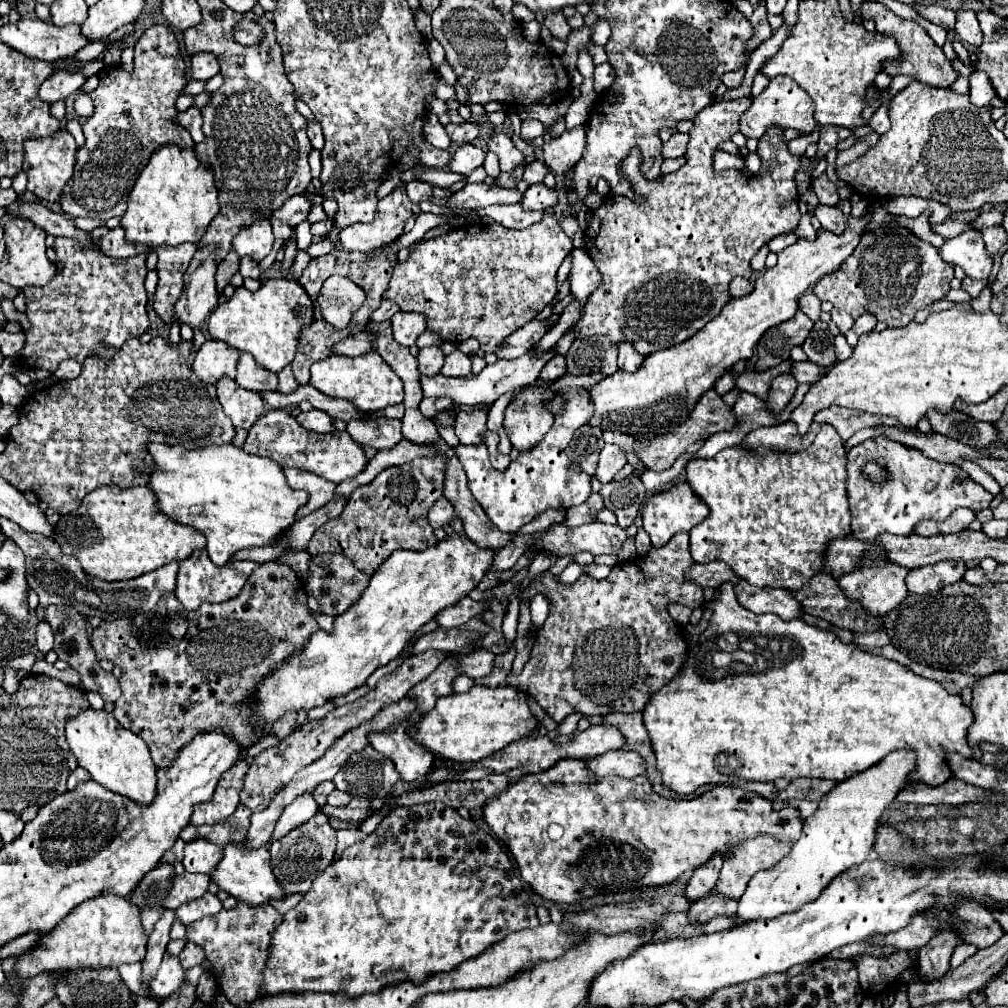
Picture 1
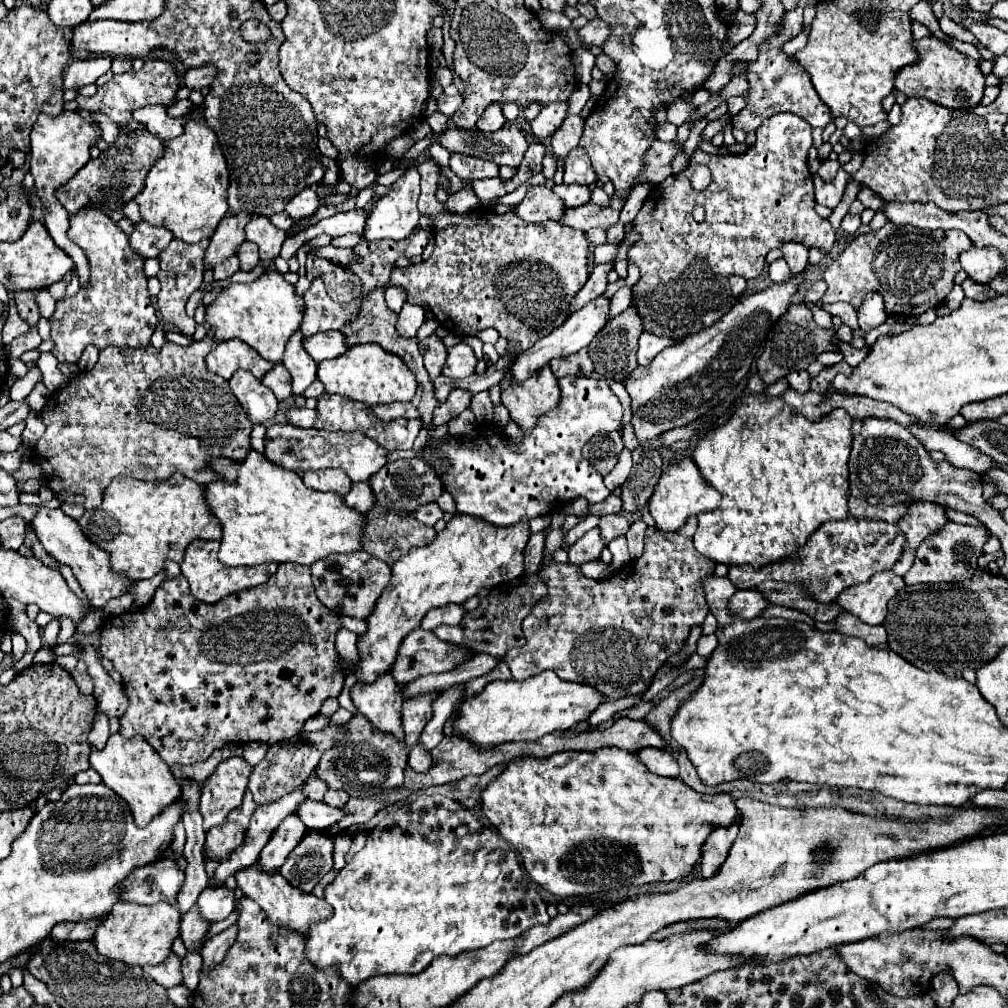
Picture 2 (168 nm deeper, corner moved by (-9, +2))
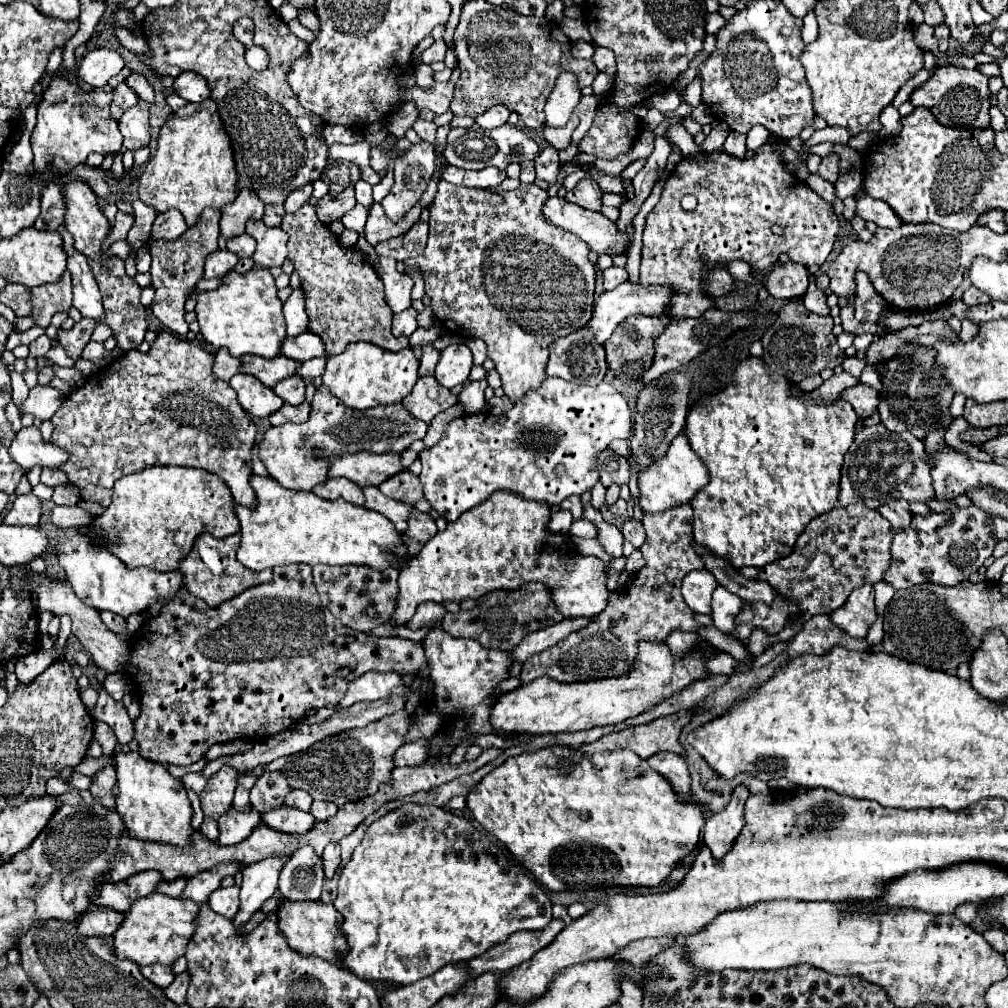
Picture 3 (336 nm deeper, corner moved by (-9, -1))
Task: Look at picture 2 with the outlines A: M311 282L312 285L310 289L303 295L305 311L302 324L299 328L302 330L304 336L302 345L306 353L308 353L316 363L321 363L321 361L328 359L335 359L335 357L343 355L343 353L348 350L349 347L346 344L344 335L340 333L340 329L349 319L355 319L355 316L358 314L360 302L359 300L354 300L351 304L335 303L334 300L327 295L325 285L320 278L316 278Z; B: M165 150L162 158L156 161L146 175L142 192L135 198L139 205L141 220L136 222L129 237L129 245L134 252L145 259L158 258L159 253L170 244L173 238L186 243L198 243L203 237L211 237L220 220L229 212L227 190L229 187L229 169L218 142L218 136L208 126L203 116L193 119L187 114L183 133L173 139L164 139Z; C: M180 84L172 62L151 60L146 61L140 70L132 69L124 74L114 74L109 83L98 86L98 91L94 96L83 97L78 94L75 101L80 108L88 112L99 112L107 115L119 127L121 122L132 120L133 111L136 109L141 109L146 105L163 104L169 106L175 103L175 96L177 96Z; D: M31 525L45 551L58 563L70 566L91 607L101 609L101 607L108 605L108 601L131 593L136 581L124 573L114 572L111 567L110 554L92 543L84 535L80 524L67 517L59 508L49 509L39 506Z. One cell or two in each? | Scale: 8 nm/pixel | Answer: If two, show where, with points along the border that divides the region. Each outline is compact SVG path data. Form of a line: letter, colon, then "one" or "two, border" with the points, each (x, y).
A: two, border (339, 330), (319, 331), (304, 338)
B: two, border (140, 220), (165, 226), (174, 237)
C: one
D: one

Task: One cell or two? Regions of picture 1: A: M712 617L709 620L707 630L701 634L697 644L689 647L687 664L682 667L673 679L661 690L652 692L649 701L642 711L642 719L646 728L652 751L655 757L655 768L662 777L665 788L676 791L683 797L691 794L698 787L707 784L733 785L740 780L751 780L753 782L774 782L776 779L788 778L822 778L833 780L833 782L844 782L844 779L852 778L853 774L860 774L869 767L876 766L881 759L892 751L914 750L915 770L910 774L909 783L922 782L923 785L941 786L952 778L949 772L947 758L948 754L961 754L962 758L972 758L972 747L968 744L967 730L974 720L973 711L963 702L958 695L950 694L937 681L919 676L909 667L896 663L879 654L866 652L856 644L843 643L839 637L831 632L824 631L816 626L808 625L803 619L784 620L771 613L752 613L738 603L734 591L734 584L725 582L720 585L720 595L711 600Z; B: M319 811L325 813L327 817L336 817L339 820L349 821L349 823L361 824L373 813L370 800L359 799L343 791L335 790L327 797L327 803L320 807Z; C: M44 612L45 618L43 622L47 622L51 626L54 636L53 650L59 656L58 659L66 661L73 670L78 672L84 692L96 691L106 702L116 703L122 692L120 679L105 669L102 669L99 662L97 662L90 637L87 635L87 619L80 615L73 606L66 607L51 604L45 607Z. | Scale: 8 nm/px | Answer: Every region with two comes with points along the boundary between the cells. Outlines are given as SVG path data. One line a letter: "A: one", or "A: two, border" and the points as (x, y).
A: one
B: two, border (351, 798), (344, 806), (326, 804)
C: one

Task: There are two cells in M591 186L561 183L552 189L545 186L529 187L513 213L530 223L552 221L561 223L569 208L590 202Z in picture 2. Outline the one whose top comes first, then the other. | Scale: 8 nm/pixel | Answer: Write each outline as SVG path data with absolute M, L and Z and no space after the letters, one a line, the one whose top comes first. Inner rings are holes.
M563 182L560 185L556 184L551 191L553 191L555 195L558 195L558 197L561 197L566 207L576 208L590 202L591 189L592 187L588 185L578 183L566 184Z
M545 186L529 187L525 195L513 213L530 223L539 224L545 221L561 223L569 209L561 197Z

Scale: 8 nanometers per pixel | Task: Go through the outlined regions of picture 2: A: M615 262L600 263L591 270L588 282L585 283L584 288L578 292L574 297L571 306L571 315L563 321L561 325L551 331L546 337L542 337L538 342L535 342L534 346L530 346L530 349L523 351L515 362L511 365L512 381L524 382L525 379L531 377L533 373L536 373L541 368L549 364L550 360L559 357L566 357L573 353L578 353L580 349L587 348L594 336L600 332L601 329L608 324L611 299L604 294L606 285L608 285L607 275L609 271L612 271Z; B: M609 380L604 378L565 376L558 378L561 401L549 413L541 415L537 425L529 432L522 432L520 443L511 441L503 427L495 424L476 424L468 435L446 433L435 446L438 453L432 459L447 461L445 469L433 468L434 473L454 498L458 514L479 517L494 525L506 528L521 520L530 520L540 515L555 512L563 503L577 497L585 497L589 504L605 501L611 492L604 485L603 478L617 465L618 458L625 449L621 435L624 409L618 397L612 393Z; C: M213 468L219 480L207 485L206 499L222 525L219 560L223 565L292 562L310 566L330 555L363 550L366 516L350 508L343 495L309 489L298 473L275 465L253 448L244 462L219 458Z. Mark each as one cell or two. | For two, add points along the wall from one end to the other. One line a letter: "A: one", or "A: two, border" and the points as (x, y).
A: two, border (603, 293), (587, 302), (571, 312)
B: two, border (620, 432), (612, 430), (595, 435), (582, 448), (584, 457), (603, 477)
C: one

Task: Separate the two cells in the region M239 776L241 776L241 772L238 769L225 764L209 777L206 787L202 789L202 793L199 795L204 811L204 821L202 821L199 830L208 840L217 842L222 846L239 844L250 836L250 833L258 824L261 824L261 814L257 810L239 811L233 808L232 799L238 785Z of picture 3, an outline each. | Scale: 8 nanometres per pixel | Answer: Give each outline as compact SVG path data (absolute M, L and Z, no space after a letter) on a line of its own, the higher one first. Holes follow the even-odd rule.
M225 764L209 777L206 787L199 795L204 811L204 821L199 830L208 840L217 842L220 835L218 819L233 808L232 799L239 776L241 772L238 769Z
M230 808L229 812L218 819L220 835L217 844L235 846L246 840L250 833L261 824L261 814L257 810L239 811Z

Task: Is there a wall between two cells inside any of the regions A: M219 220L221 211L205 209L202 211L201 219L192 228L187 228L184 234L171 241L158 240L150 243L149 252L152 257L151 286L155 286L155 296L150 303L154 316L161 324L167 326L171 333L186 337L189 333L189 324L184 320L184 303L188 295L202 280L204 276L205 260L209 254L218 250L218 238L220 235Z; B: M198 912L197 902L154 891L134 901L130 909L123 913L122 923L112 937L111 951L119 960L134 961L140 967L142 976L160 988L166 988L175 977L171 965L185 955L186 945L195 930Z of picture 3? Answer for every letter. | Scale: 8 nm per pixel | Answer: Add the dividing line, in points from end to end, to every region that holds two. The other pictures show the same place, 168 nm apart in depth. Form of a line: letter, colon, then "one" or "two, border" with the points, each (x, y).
A: one
B: two, border (170, 966), (162, 963), (149, 963), (140, 967)

